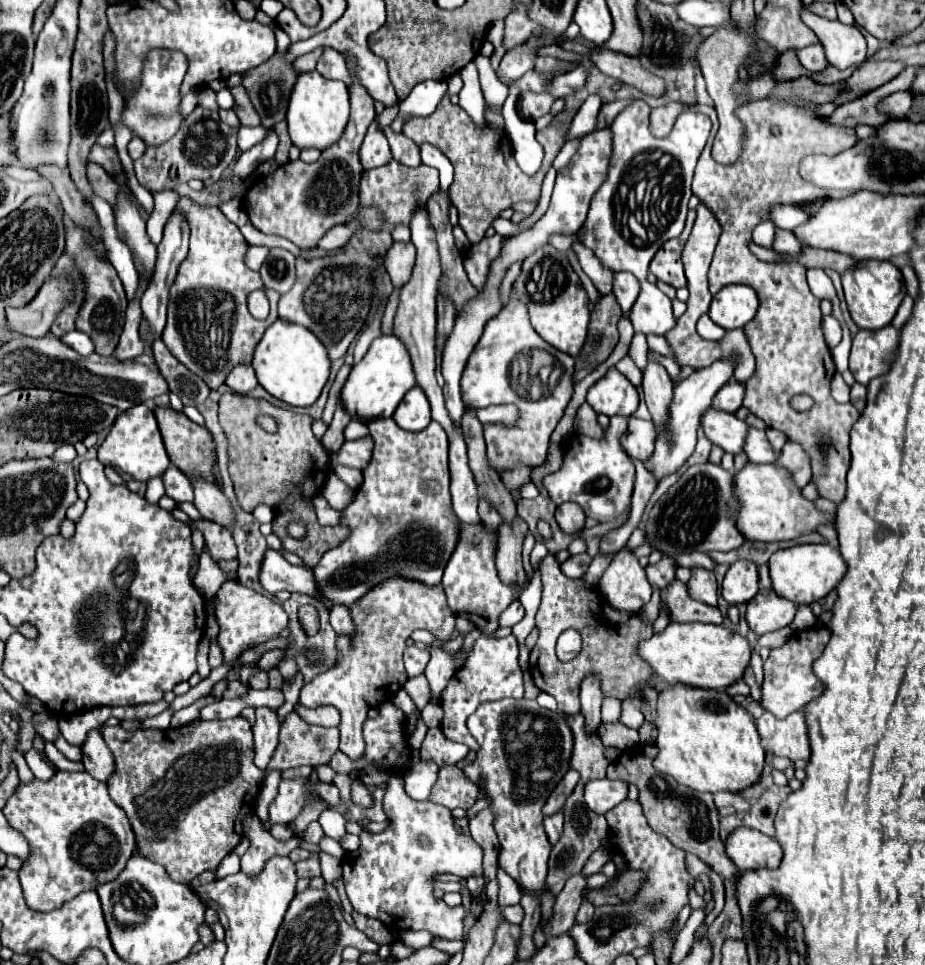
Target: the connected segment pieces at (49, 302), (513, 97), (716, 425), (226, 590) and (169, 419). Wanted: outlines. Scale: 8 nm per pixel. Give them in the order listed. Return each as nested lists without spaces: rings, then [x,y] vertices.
[[[47,280],[29,304],[21,308],[7,308],[7,328],[25,336],[43,336],[49,332],[67,298],[69,286],[65,282]]]
[[[509,88],[509,96],[503,104],[503,118],[505,118],[505,134],[511,142],[513,156],[517,166],[523,172],[537,172],[543,160],[543,148],[535,140],[535,126],[531,120],[521,118],[517,112],[517,88]]]
[[[711,406],[701,416],[701,428],[705,436],[713,444],[721,446],[725,452],[731,454],[743,452],[743,438],[747,432],[747,424],[739,420],[735,414]]]
[[[225,582],[215,596],[215,616],[219,622],[219,644],[223,648],[225,662],[233,662],[243,650],[257,646],[265,640],[277,638],[287,627],[288,616],[281,605],[271,598],[245,588],[239,582]]]
[[[171,406],[155,408],[153,412],[159,422],[159,430],[161,430],[167,454],[171,458],[171,464],[175,464],[183,474],[187,474],[187,470],[203,470],[203,474],[207,474],[207,478],[211,478],[211,482],[215,482],[215,478],[213,478],[213,466],[215,466],[213,438],[207,432],[207,428],[191,422],[185,414],[175,412]]]

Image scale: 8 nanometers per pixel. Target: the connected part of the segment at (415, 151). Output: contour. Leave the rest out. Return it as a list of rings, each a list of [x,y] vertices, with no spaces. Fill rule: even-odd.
[[[389,126],[383,128],[387,140],[389,140],[389,146],[391,146],[391,152],[393,152],[393,158],[405,166],[419,166],[421,164],[421,158],[419,158],[419,146],[415,142],[411,142],[409,138],[405,138],[405,134],[395,134]]]

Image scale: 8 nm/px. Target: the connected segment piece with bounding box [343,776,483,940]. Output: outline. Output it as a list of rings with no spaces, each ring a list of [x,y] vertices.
[[[393,776],[389,778],[389,788],[383,798],[383,810],[387,814],[387,828],[381,834],[361,832],[361,846],[355,852],[347,852],[343,858],[343,880],[347,896],[353,908],[365,916],[381,920],[385,926],[393,930],[409,928],[409,930],[427,930],[435,936],[447,940],[461,940],[463,938],[463,920],[467,910],[463,906],[447,906],[443,900],[433,898],[431,880],[437,872],[451,872],[459,877],[483,876],[483,850],[471,836],[463,836],[453,828],[451,810],[433,802],[415,802],[407,798],[403,788],[403,778]]]

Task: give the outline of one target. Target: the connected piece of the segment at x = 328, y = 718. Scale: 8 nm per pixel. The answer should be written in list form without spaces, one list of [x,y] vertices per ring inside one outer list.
[[[295,706],[295,710],[301,712],[309,724],[321,724],[321,726],[337,726],[339,724],[339,710],[335,706],[317,706],[317,708]]]

